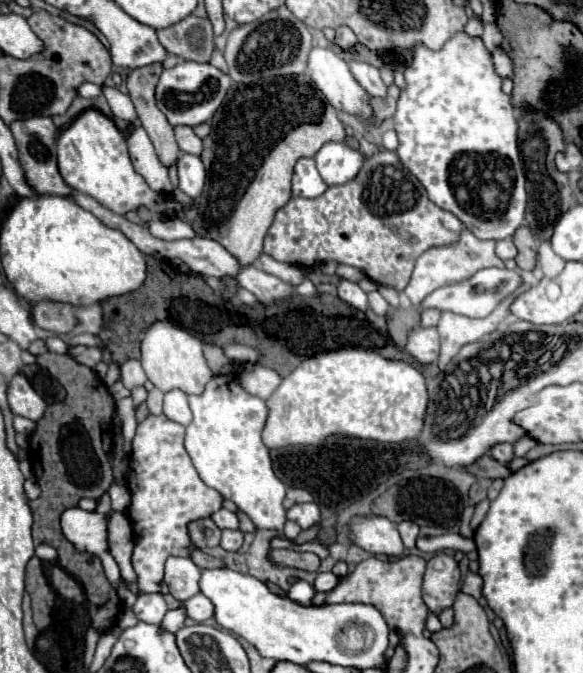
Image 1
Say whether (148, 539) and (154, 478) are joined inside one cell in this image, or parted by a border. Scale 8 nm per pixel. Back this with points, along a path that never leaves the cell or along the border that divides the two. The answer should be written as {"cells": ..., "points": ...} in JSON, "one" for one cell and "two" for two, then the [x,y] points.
{"cells":"one","points":[[166,512]]}

